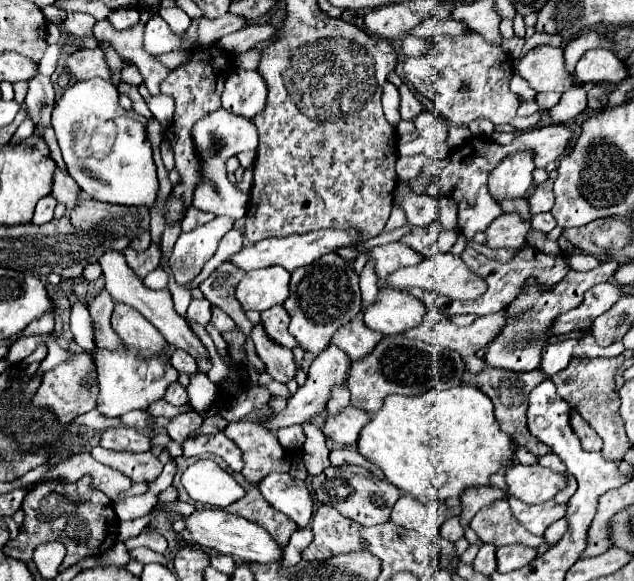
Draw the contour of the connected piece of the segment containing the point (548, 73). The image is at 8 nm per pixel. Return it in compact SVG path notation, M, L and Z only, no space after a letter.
M552 46L532 48L530 52L526 52L518 60L516 72L536 92L558 92L558 94L564 94L564 92L576 90L576 88L582 88L584 92L594 88L592 82L578 82L566 70L562 48L552 48Z

